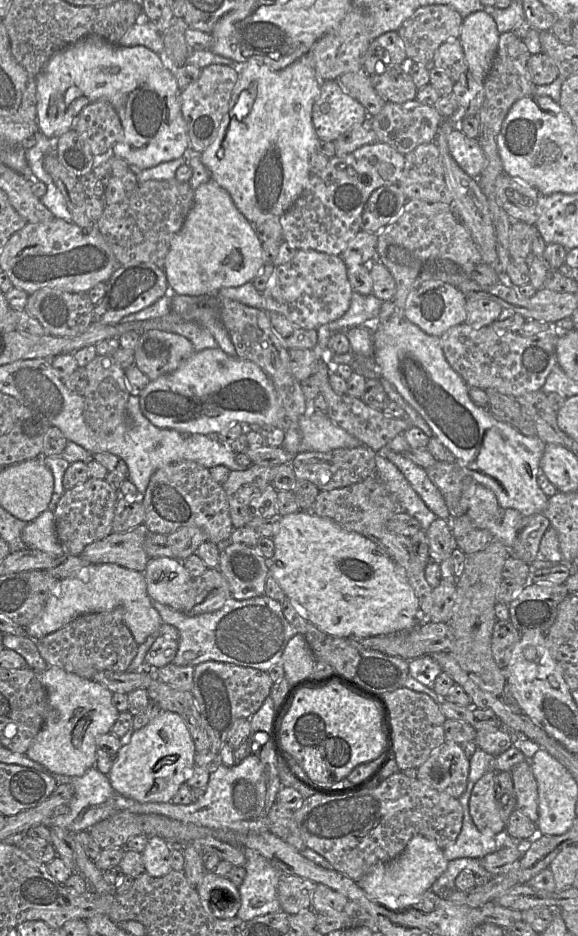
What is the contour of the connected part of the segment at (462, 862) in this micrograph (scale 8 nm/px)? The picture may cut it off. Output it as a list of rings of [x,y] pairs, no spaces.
[[[458,858],[449,861],[447,869],[431,886],[431,890],[440,898],[446,900],[449,893],[457,889],[455,879],[463,870],[471,870],[474,874],[484,877],[488,881],[494,878],[494,875],[481,865],[480,859]]]

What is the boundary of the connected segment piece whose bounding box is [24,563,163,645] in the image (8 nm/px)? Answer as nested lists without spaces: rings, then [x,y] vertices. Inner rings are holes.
[[[114,563],[90,564],[76,576],[57,582],[42,611],[24,627],[26,636],[36,641],[59,630],[79,616],[109,612],[118,607],[123,609],[125,624],[138,645],[145,642],[151,634],[159,632],[163,622],[147,593],[146,578],[142,572]]]

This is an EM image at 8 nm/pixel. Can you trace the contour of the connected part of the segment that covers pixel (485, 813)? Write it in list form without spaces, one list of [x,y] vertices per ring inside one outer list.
[[[486,772],[474,785],[469,798],[469,811],[479,830],[490,829],[495,835],[505,829],[496,802],[495,774]]]

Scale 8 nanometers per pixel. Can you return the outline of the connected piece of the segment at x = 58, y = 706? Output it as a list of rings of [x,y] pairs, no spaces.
[[[48,666],[44,671],[36,673],[47,692],[49,713],[25,755],[43,765],[51,774],[81,776],[95,765],[97,738],[102,734],[110,733],[119,716],[119,711],[112,703],[113,693],[102,684],[66,672],[56,666]]]

